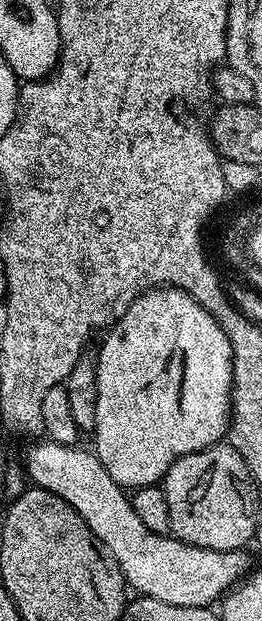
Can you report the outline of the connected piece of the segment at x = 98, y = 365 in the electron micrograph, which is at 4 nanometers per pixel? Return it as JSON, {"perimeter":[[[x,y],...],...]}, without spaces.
{"perimeter":[[[166,286],[142,292],[103,338],[95,360],[97,422],[93,451],[120,488],[158,485],[177,458],[205,450],[228,435],[229,338],[190,294]]]}

